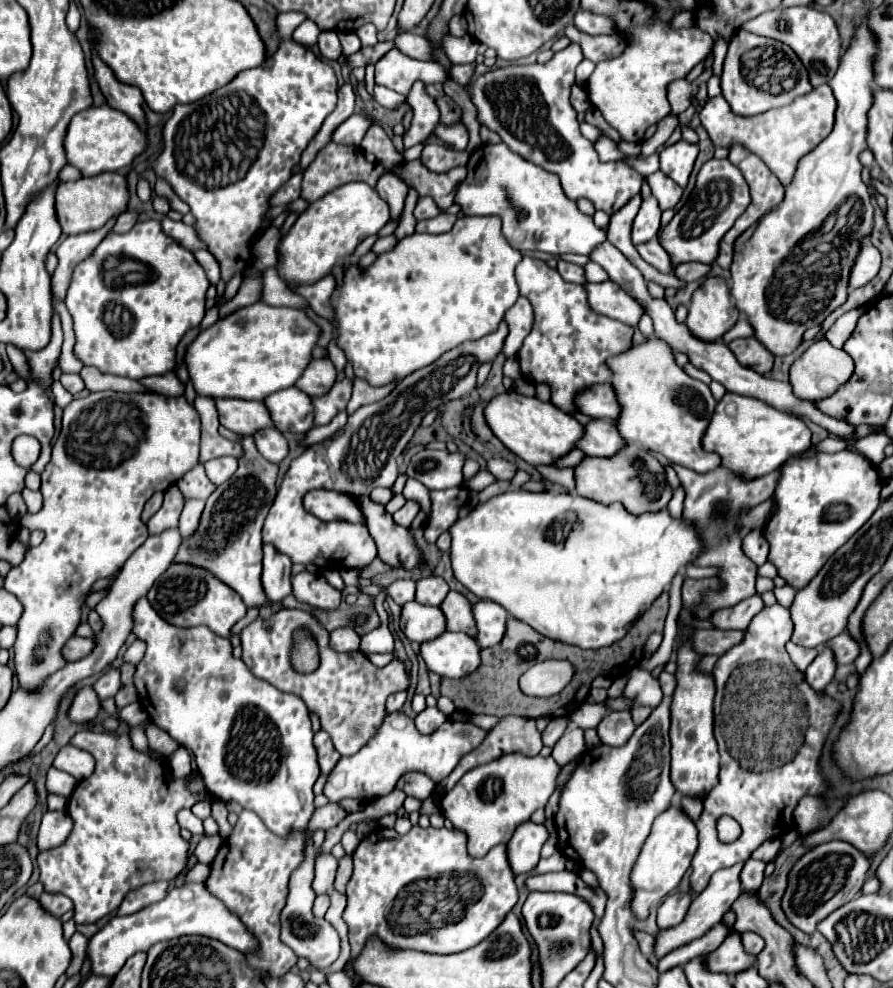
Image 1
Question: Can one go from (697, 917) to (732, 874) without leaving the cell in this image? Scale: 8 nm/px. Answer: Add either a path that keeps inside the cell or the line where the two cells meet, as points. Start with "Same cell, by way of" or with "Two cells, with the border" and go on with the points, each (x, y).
Same cell, by way of (715, 890)

